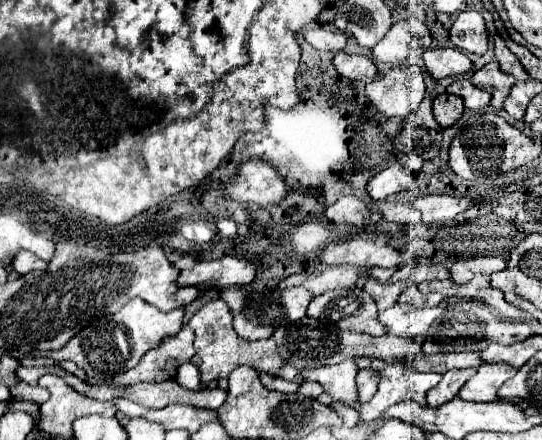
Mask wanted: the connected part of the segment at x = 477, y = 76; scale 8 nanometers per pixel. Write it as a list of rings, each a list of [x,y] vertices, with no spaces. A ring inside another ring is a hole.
[[[489,62],[485,64],[481,70],[477,70],[473,76],[471,76],[471,82],[477,86],[477,88],[483,88],[487,92],[491,92],[493,100],[491,100],[491,106],[493,108],[501,108],[503,106],[503,100],[507,98],[509,94],[509,88],[515,84],[515,78],[513,76],[507,76],[499,64],[495,62]]]

